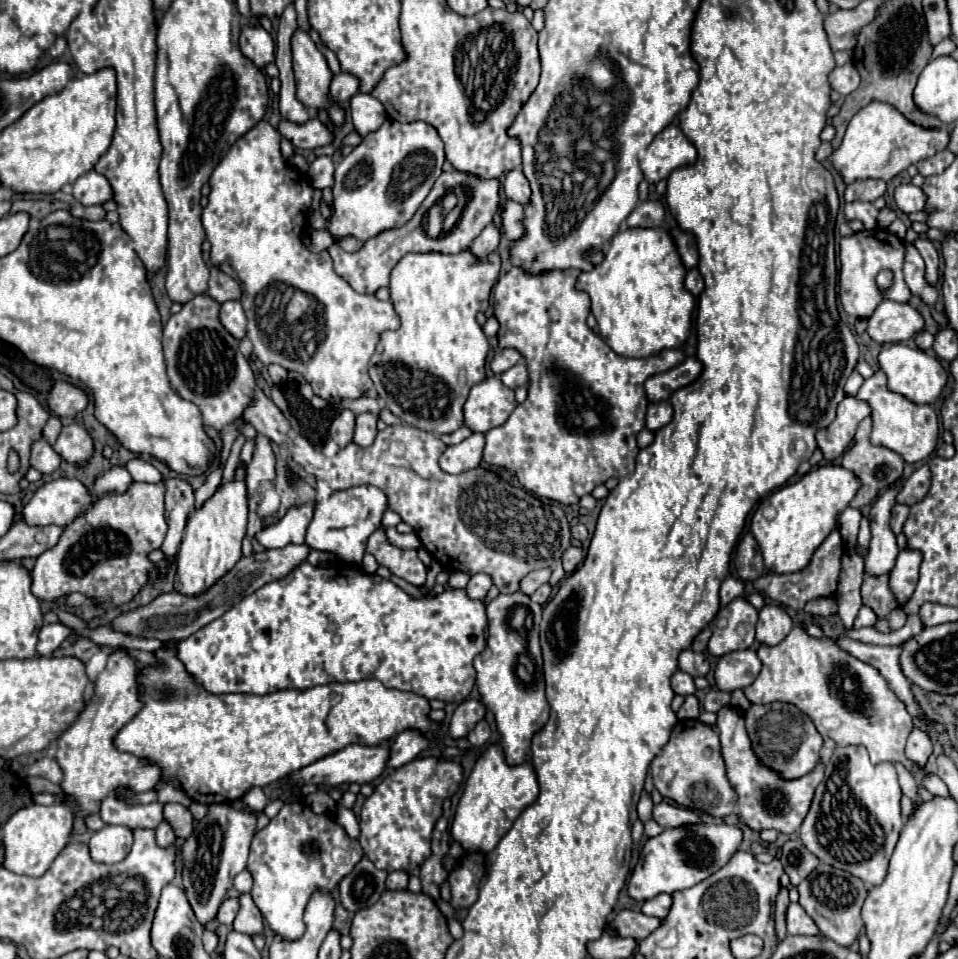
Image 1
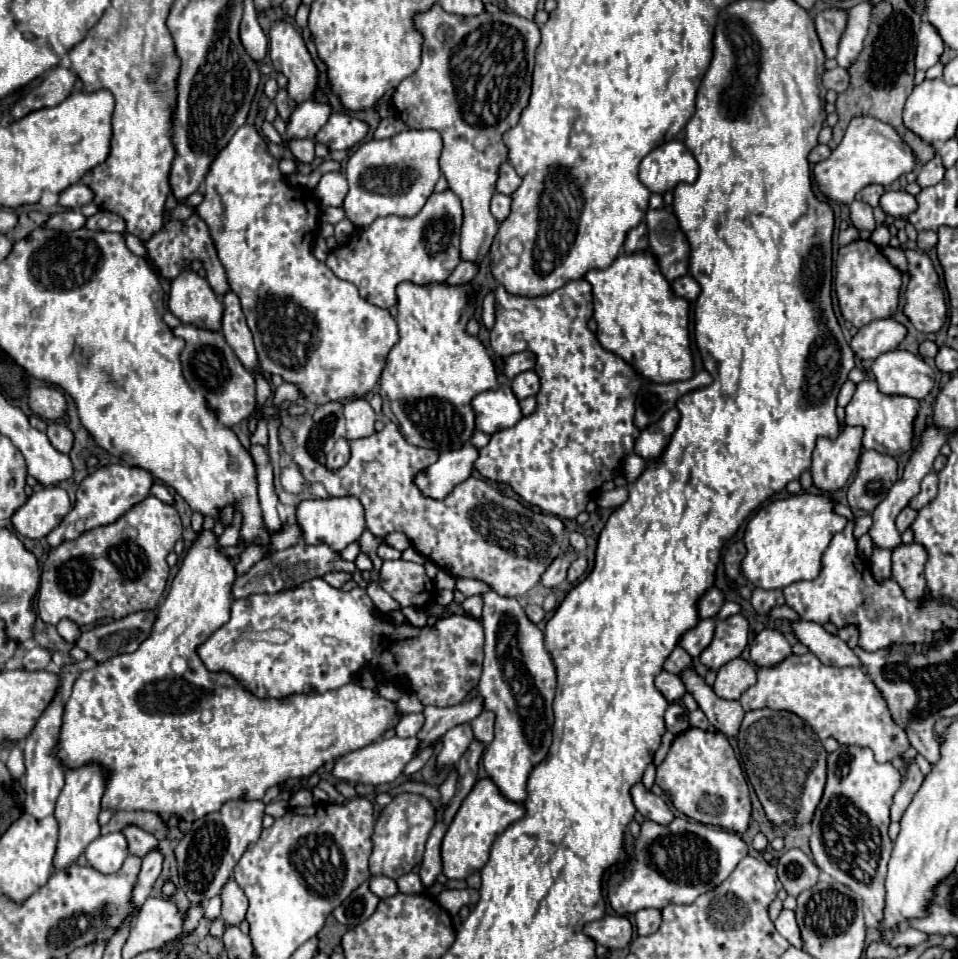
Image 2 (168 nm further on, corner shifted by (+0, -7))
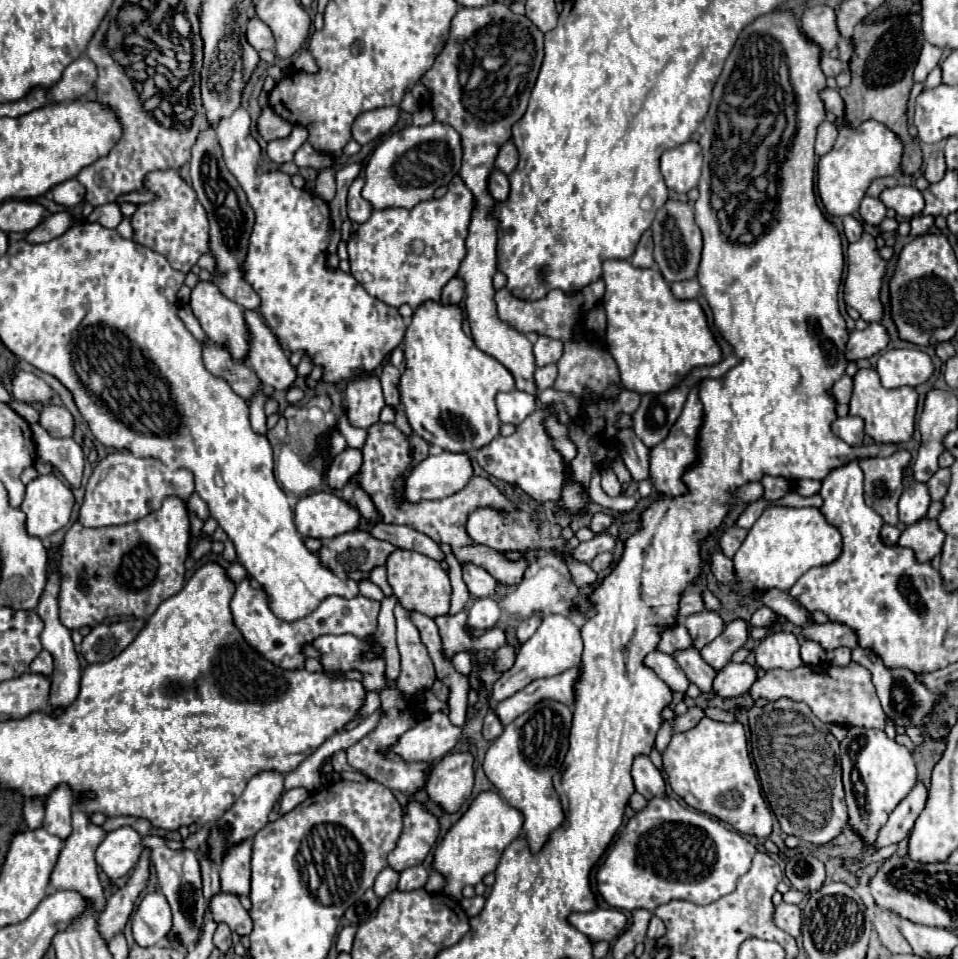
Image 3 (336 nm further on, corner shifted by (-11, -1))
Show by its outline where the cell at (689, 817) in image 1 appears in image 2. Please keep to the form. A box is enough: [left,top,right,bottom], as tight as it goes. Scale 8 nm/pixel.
[630,783,674,823]

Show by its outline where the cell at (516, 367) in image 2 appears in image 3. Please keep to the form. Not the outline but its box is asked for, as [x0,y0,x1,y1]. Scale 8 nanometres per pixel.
[533,337,563,367]

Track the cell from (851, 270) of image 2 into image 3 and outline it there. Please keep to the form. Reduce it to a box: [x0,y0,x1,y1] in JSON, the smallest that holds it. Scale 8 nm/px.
[843,233,887,323]

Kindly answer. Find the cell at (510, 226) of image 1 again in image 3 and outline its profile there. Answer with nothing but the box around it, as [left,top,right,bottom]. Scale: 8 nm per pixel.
[489,169,511,201]

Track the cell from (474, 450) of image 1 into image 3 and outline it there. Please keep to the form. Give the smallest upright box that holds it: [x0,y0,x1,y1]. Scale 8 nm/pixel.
[405,451,473,503]

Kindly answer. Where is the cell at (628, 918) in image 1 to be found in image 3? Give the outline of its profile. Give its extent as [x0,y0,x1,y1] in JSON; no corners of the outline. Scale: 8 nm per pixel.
[569,909,627,943]

